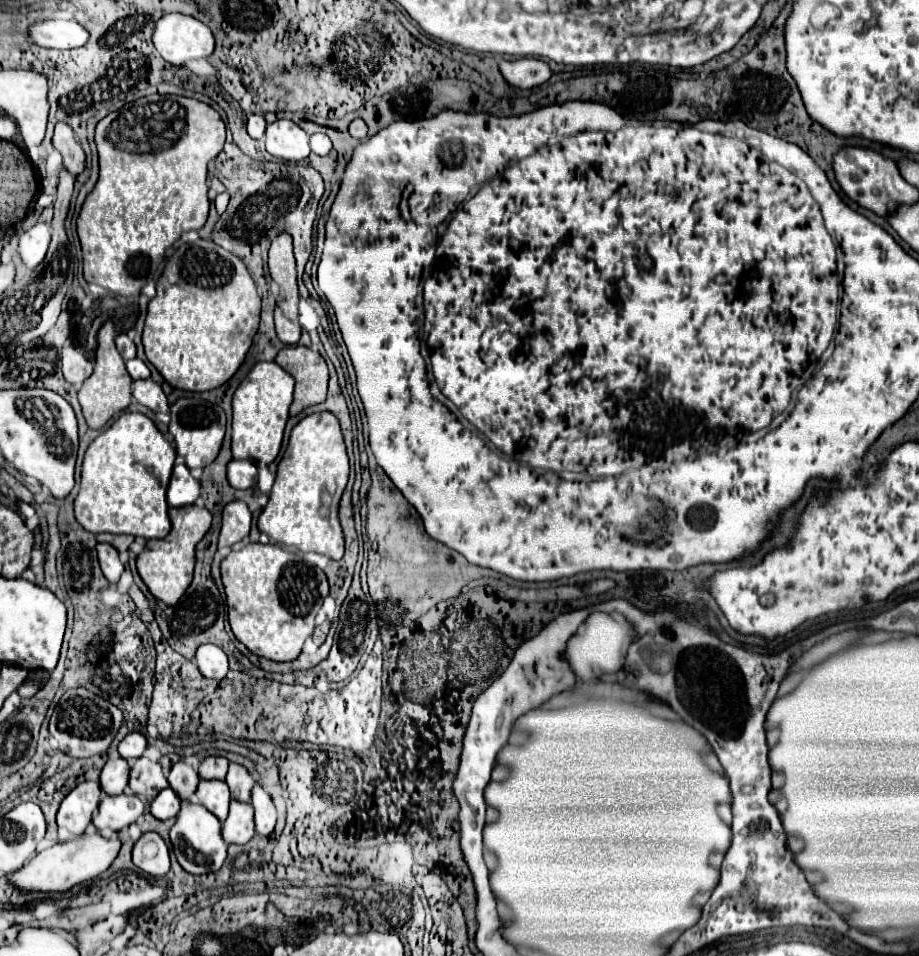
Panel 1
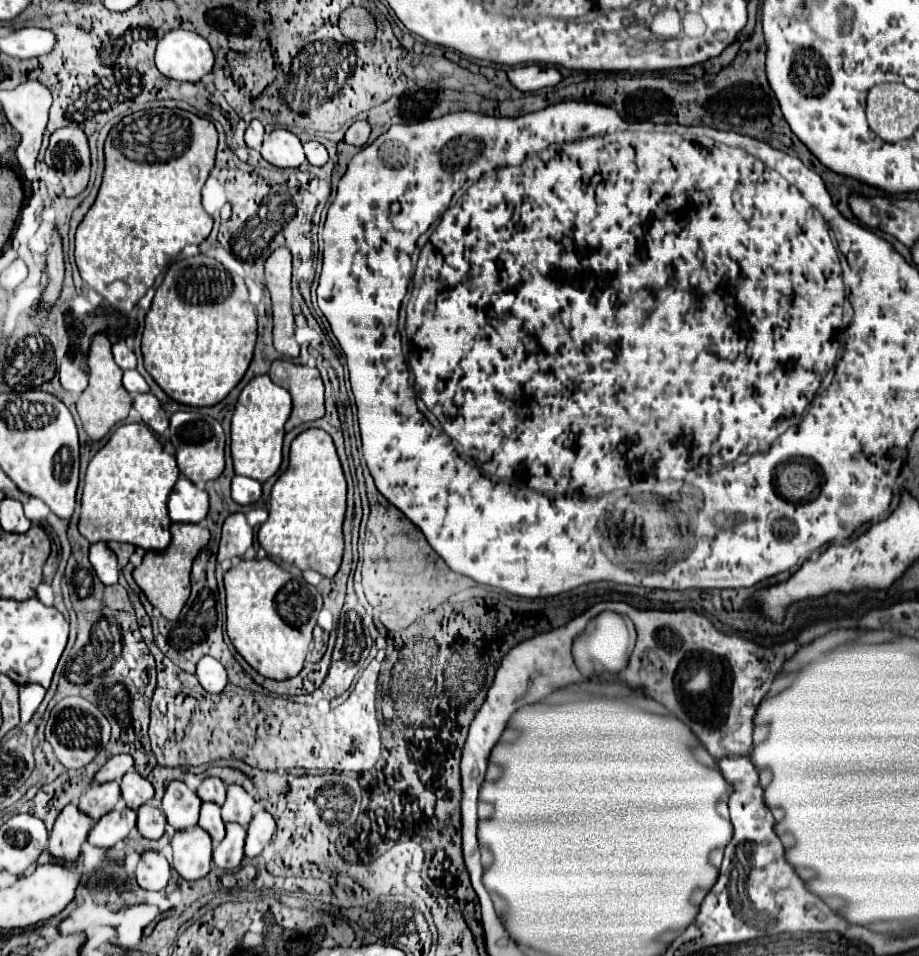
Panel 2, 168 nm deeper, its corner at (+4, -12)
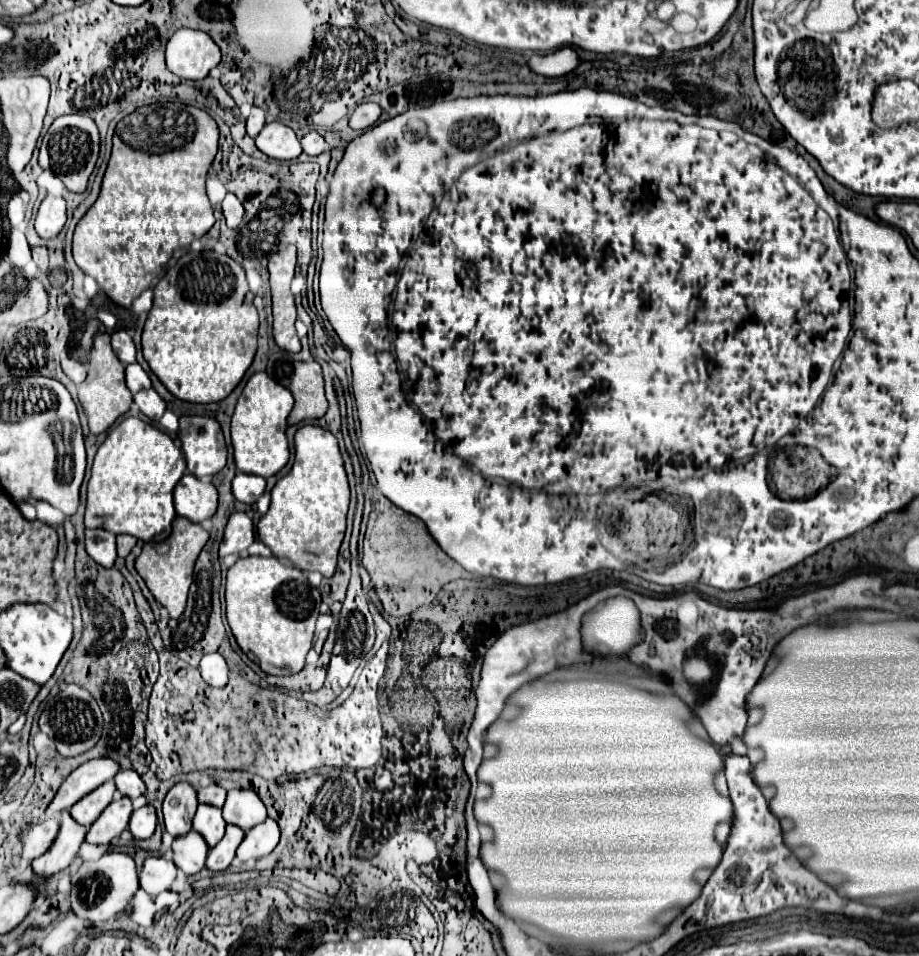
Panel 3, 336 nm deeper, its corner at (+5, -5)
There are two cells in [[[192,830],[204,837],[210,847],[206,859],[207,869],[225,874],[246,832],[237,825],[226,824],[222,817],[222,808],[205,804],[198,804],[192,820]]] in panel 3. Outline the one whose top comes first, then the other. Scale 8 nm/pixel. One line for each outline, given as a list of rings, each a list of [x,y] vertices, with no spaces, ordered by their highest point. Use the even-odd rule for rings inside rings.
[[[198,804],[192,820],[192,830],[204,837],[208,847],[215,847],[226,833],[222,808]]]
[[[226,824],[225,836],[223,836],[223,839],[215,847],[210,848],[210,851],[208,851],[208,857],[206,859],[207,869],[211,869],[211,871],[217,874],[220,874],[219,871],[225,874],[245,835],[246,832],[237,827],[237,825]]]

